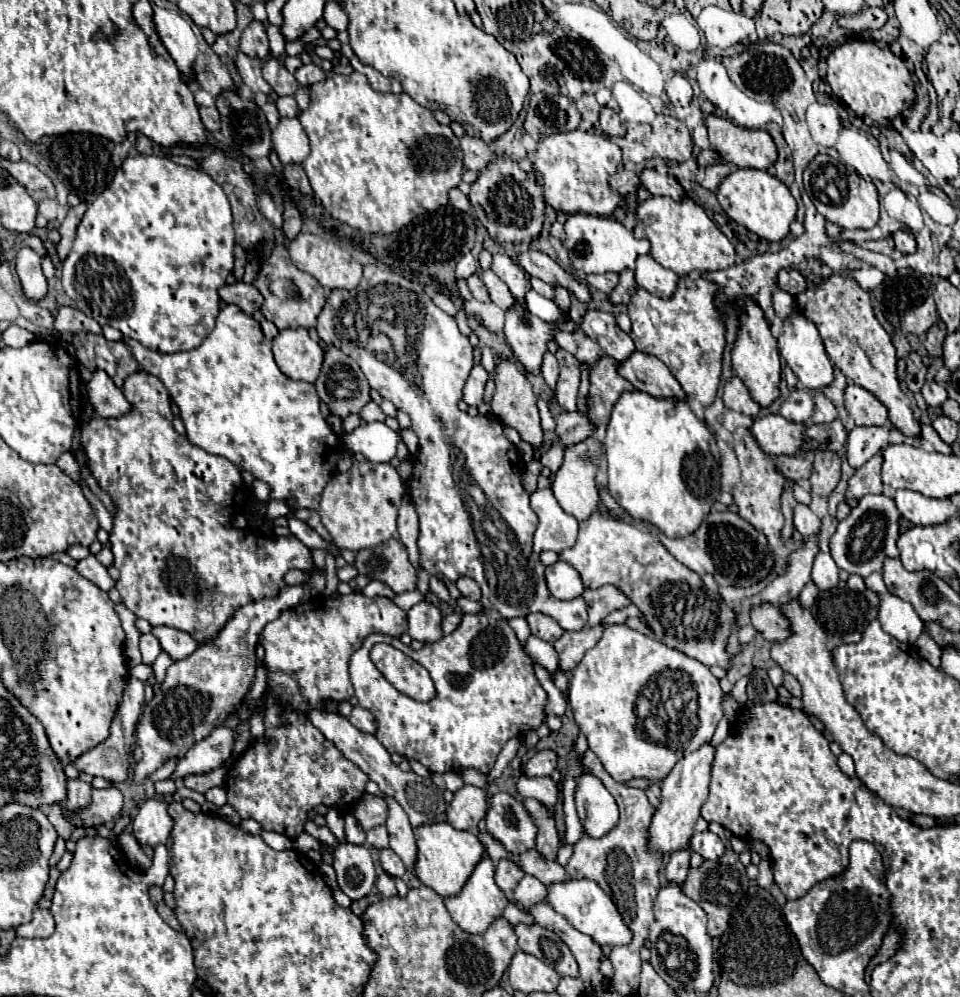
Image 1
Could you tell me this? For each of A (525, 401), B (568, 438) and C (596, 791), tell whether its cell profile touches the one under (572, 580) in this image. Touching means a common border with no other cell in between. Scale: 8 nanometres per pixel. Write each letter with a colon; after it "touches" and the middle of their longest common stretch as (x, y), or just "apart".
A: apart
B: apart
C: apart

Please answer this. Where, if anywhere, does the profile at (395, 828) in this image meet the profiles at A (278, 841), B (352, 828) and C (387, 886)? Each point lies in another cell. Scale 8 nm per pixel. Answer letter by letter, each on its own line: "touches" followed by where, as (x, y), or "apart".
A: apart
B: apart
C: apart

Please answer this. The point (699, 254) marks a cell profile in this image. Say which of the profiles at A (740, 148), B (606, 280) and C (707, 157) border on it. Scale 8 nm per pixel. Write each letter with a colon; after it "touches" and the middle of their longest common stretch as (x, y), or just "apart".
A: apart
B: apart
C: apart

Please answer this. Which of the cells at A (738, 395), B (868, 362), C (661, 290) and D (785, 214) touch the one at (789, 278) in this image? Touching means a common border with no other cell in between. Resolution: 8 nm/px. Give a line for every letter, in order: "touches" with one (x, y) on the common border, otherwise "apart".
A: apart
B: touches (801, 292)
C: apart
D: apart

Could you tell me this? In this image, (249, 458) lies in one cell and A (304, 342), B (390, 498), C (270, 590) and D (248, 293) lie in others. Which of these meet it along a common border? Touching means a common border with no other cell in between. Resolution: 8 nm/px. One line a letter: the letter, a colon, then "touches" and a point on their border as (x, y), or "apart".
A: touches (281, 370)
B: touches (324, 488)
C: touches (211, 453)
D: touches (241, 309)

